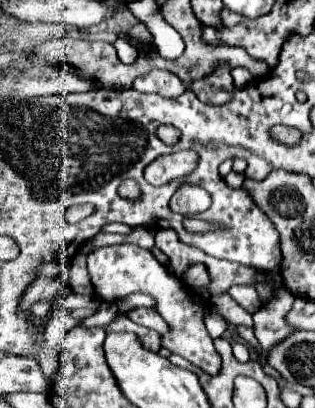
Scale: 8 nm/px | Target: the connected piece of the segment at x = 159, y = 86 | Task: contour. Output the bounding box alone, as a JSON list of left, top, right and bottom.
[132,70,186,96]

